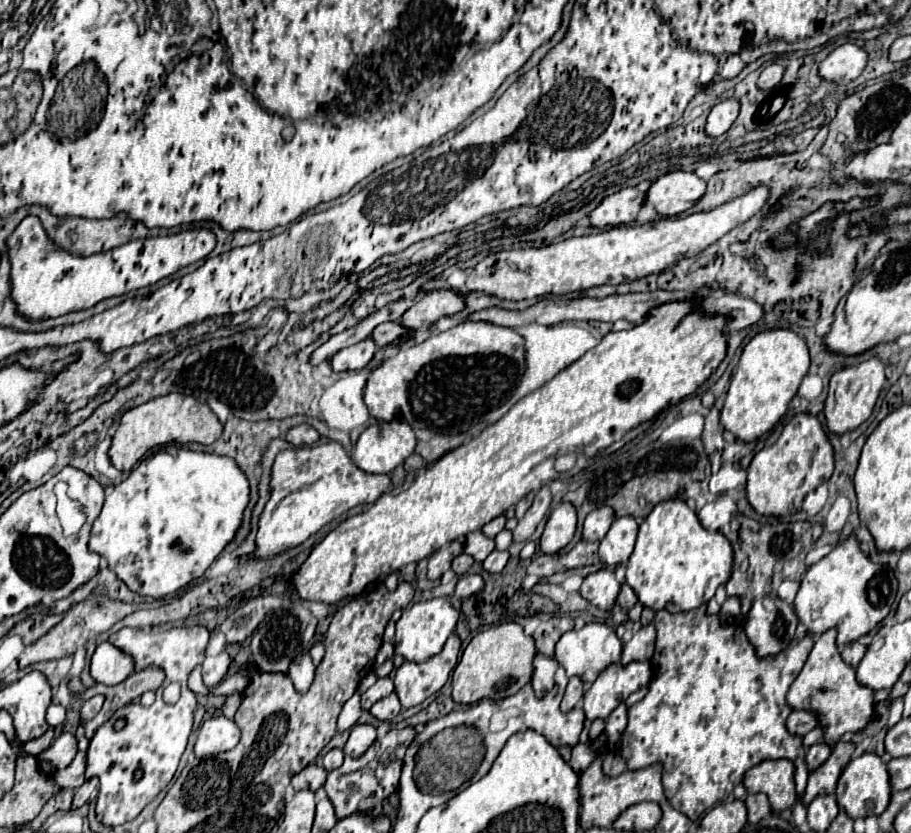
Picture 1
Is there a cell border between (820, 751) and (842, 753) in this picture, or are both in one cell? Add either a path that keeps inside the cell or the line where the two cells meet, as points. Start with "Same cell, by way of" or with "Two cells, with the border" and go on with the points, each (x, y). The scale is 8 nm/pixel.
Two cells, with the border (809, 773), (813, 773), (828, 760), (828, 757), (831, 755), (831, 748)

